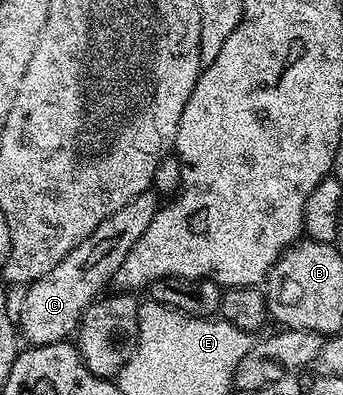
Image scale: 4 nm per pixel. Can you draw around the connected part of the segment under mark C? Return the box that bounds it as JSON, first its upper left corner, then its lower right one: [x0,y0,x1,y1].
[17,190,160,346]

